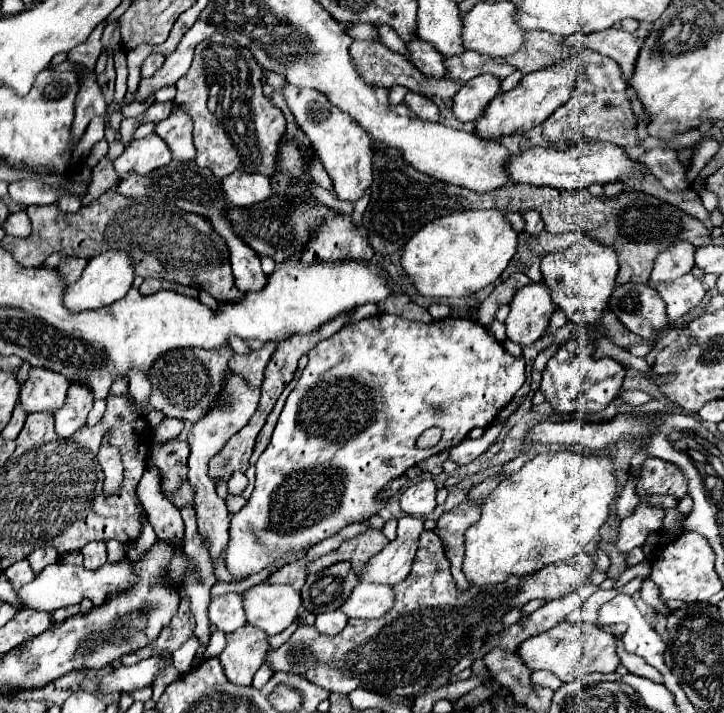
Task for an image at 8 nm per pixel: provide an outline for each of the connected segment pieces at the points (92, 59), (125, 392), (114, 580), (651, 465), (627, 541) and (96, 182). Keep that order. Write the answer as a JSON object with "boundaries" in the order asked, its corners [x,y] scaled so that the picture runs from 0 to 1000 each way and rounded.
{"boundaries":[[[[137,34],[126,48],[123,53],[104,65],[98,73],[95,73],[95,87],[106,87],[112,93],[117,93],[120,98],[131,98],[131,90],[134,90],[134,81],[140,79],[142,73],[142,62],[140,62],[140,45],[142,45],[145,34]]],[[[164,527],[156,539],[153,539],[153,547],[151,547],[151,553],[153,555],[162,555],[162,553],[167,553],[167,555],[178,555],[178,536],[170,530],[170,527]]],[[[178,785],[159,788],[159,791],[148,788],[134,799],[120,799],[115,794],[98,794],[98,791],[79,788],[79,791],[65,794],[46,816],[40,816],[40,822],[32,822],[32,827],[26,827],[26,839],[35,844],[37,853],[65,856],[65,858],[73,858],[79,853],[90,853],[98,847],[109,847],[117,839],[126,842],[128,850],[140,850],[148,844],[148,839],[181,827],[186,816],[189,811],[184,799],[184,788]]],[[[894,642],[885,654],[883,662],[869,659],[872,668],[877,668],[880,673],[880,696],[891,698],[891,696],[932,696],[932,698],[943,698],[949,696],[949,673],[943,670],[943,665],[938,665],[938,659],[932,659],[932,654],[927,654],[924,648],[916,648],[910,642]]],[[[883,704],[877,721],[858,732],[858,752],[849,763],[852,771],[866,777],[874,769],[885,766],[896,749],[910,746],[916,741],[916,727],[919,727],[919,715],[913,710]]],[[[144,219],[137,229],[127,237],[126,258],[120,272],[113,278],[113,289],[123,288],[160,259],[163,244],[159,241],[156,226],[149,219]]]]}

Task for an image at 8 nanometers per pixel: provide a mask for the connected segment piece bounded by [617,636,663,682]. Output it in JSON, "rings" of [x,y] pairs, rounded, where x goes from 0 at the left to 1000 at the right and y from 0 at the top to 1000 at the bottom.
{"rings":[[[852,892],[852,917],[855,917],[860,934],[863,934],[872,945],[888,948],[888,951],[894,951],[894,954],[899,954],[899,957],[916,957],[916,948],[913,948],[902,934],[896,934],[885,920],[869,917],[869,914],[860,909],[860,900],[858,900],[855,892]]]}

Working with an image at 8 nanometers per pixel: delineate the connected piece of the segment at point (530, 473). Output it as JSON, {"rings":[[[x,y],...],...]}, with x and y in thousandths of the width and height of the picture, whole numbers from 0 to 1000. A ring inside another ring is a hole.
{"rings":[[[758,634],[731,645],[717,662],[698,670],[670,701],[664,727],[642,746],[640,802],[653,822],[698,816],[703,808],[731,808],[758,791],[780,788],[816,760],[841,724],[841,707],[852,687],[847,642],[805,640],[797,634]]]}

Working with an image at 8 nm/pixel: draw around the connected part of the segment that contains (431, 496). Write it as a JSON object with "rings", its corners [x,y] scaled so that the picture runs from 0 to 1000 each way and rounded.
{"rings":[[[595,670],[579,673],[570,682],[559,684],[551,698],[551,710],[565,724],[590,724],[601,715],[601,676]]]}

